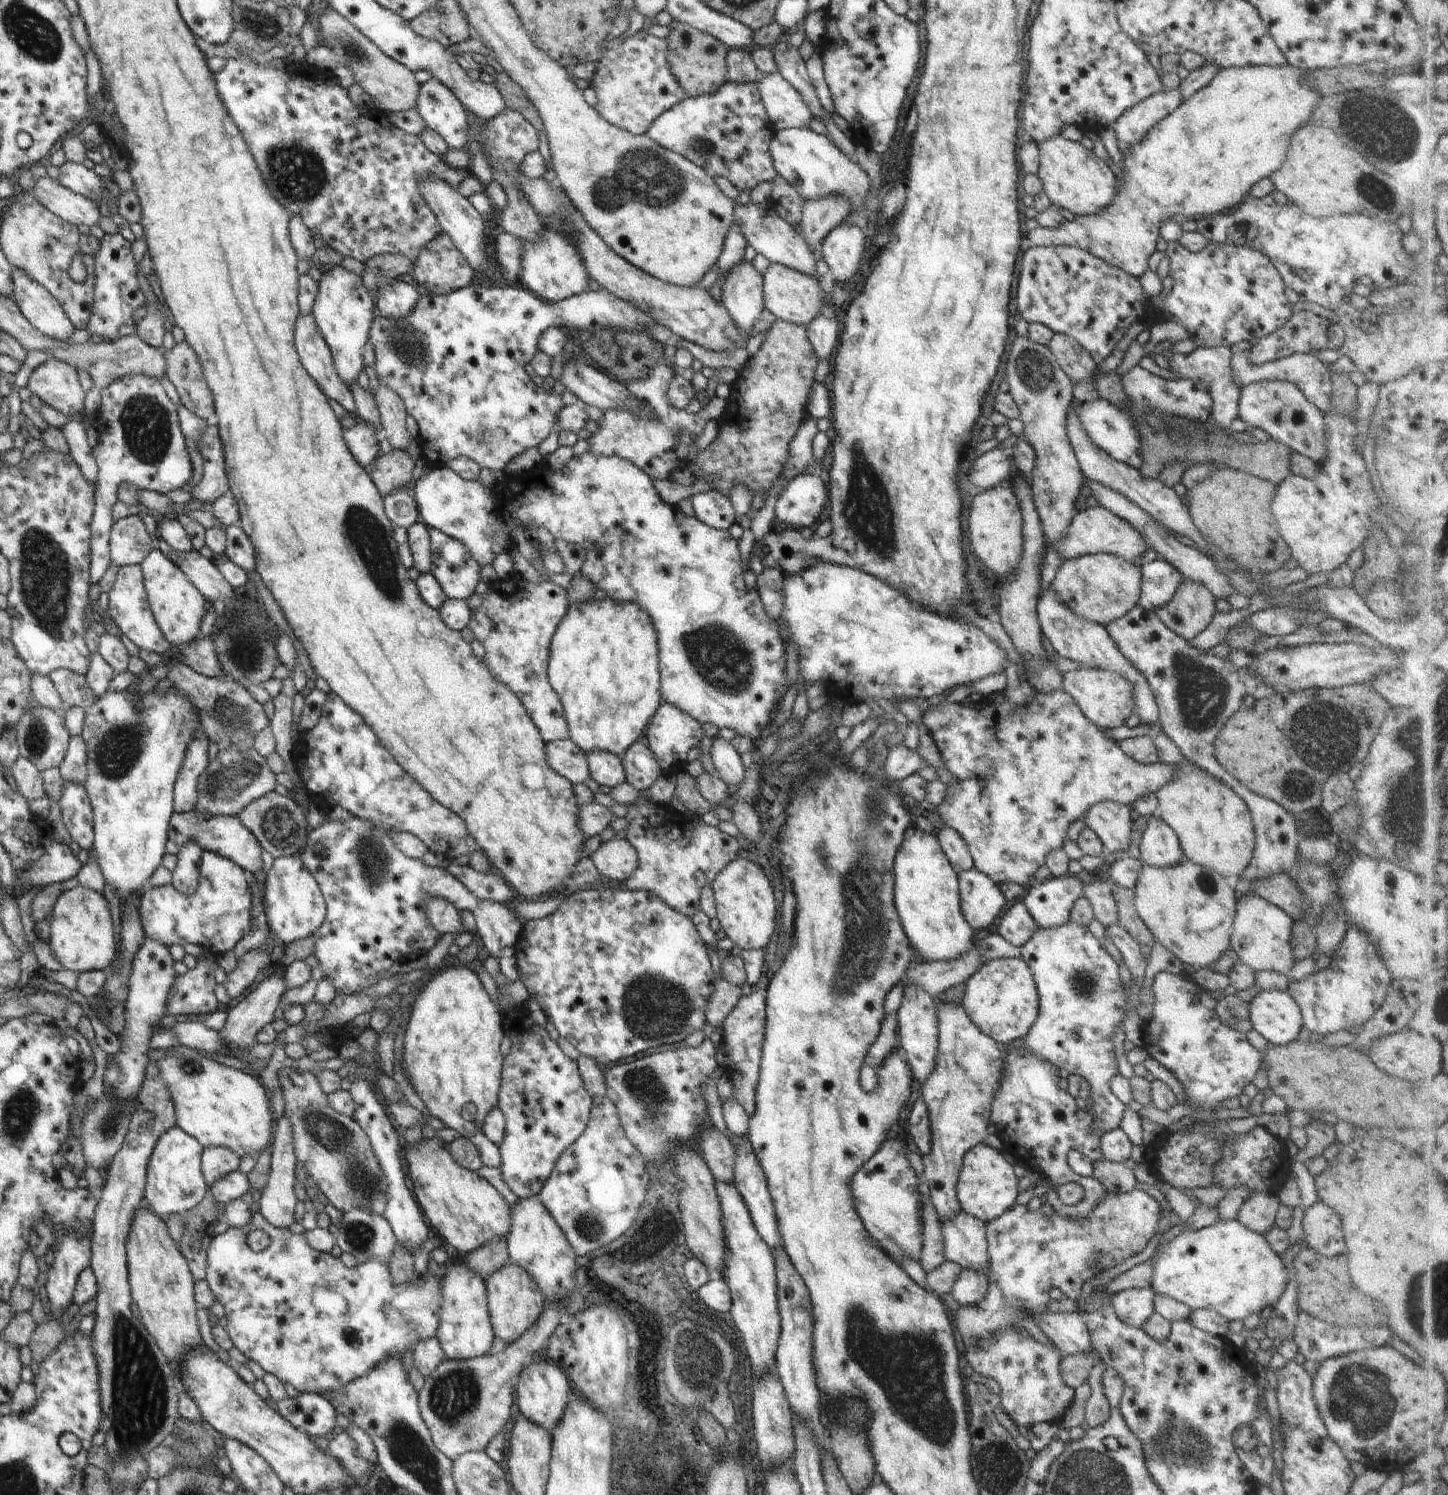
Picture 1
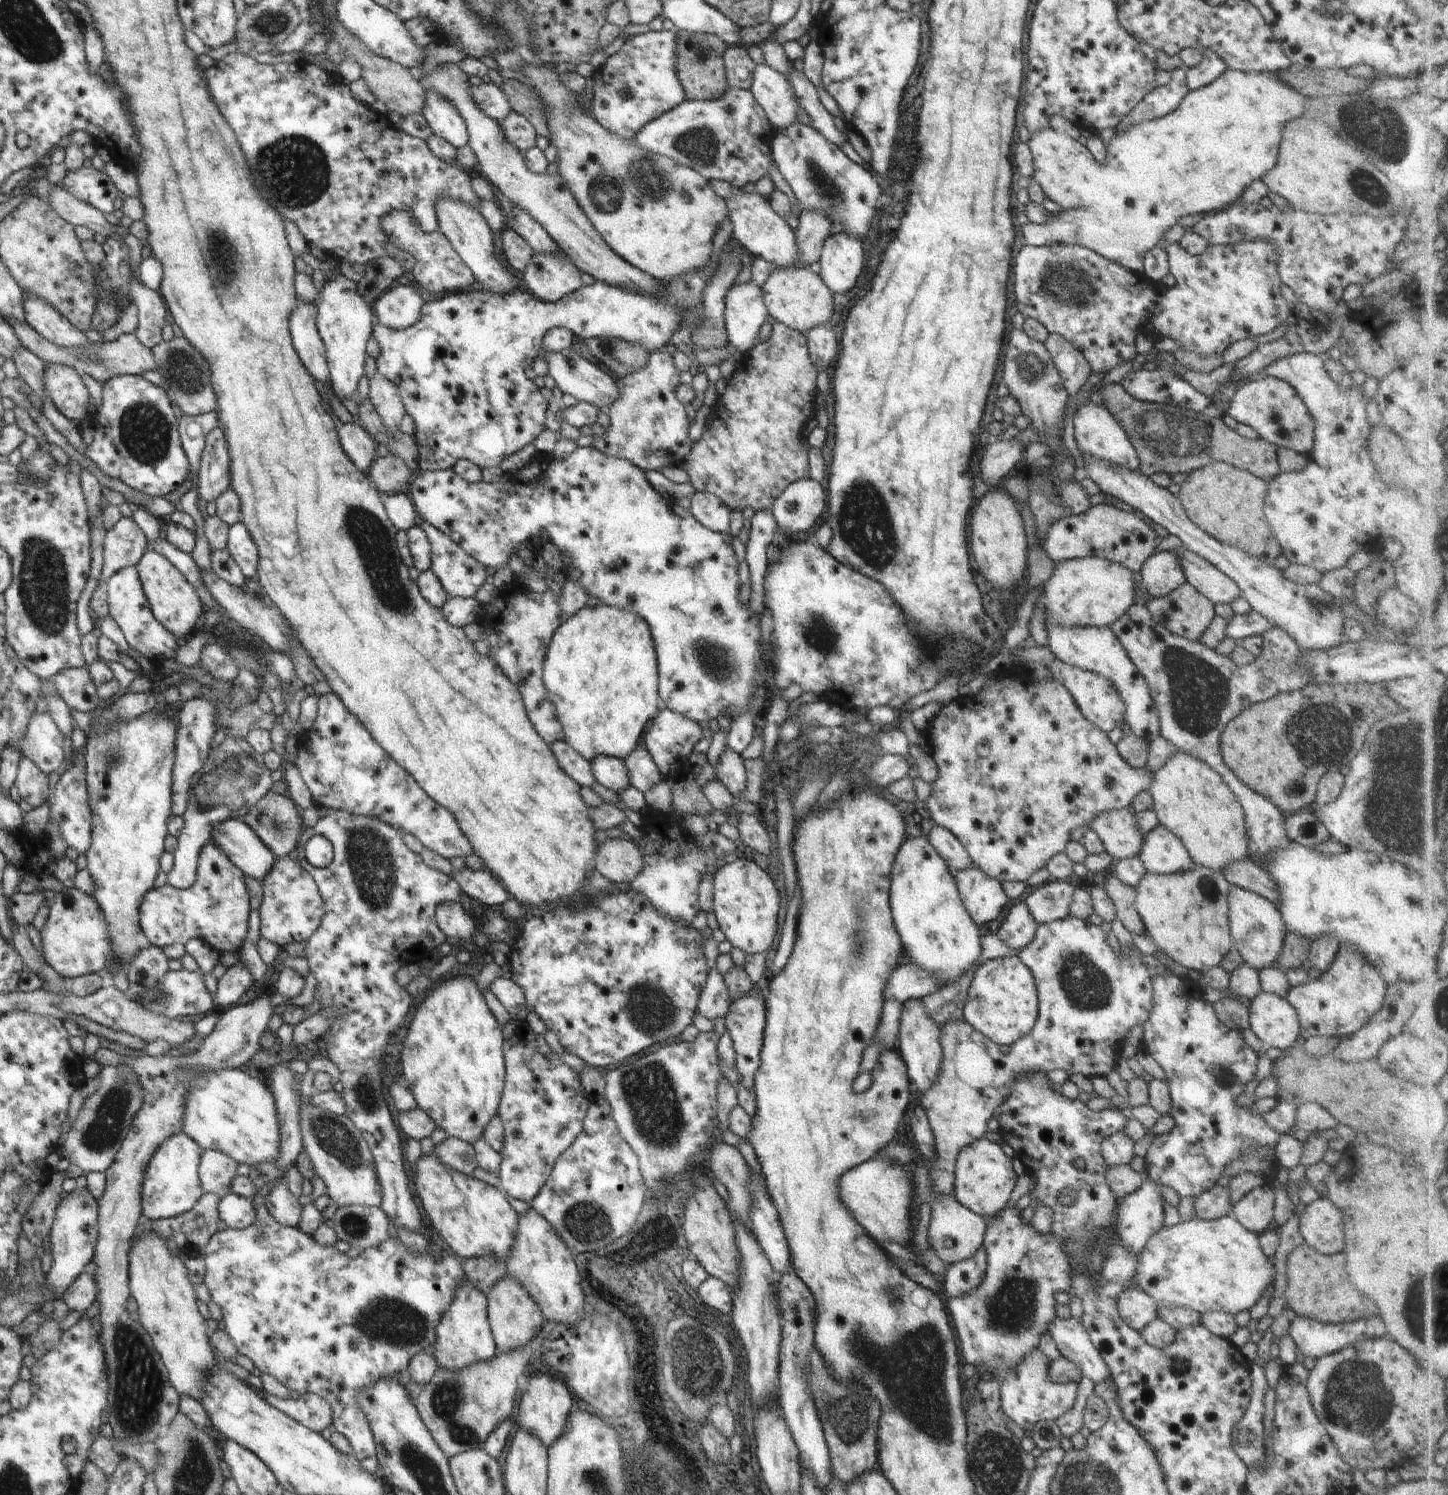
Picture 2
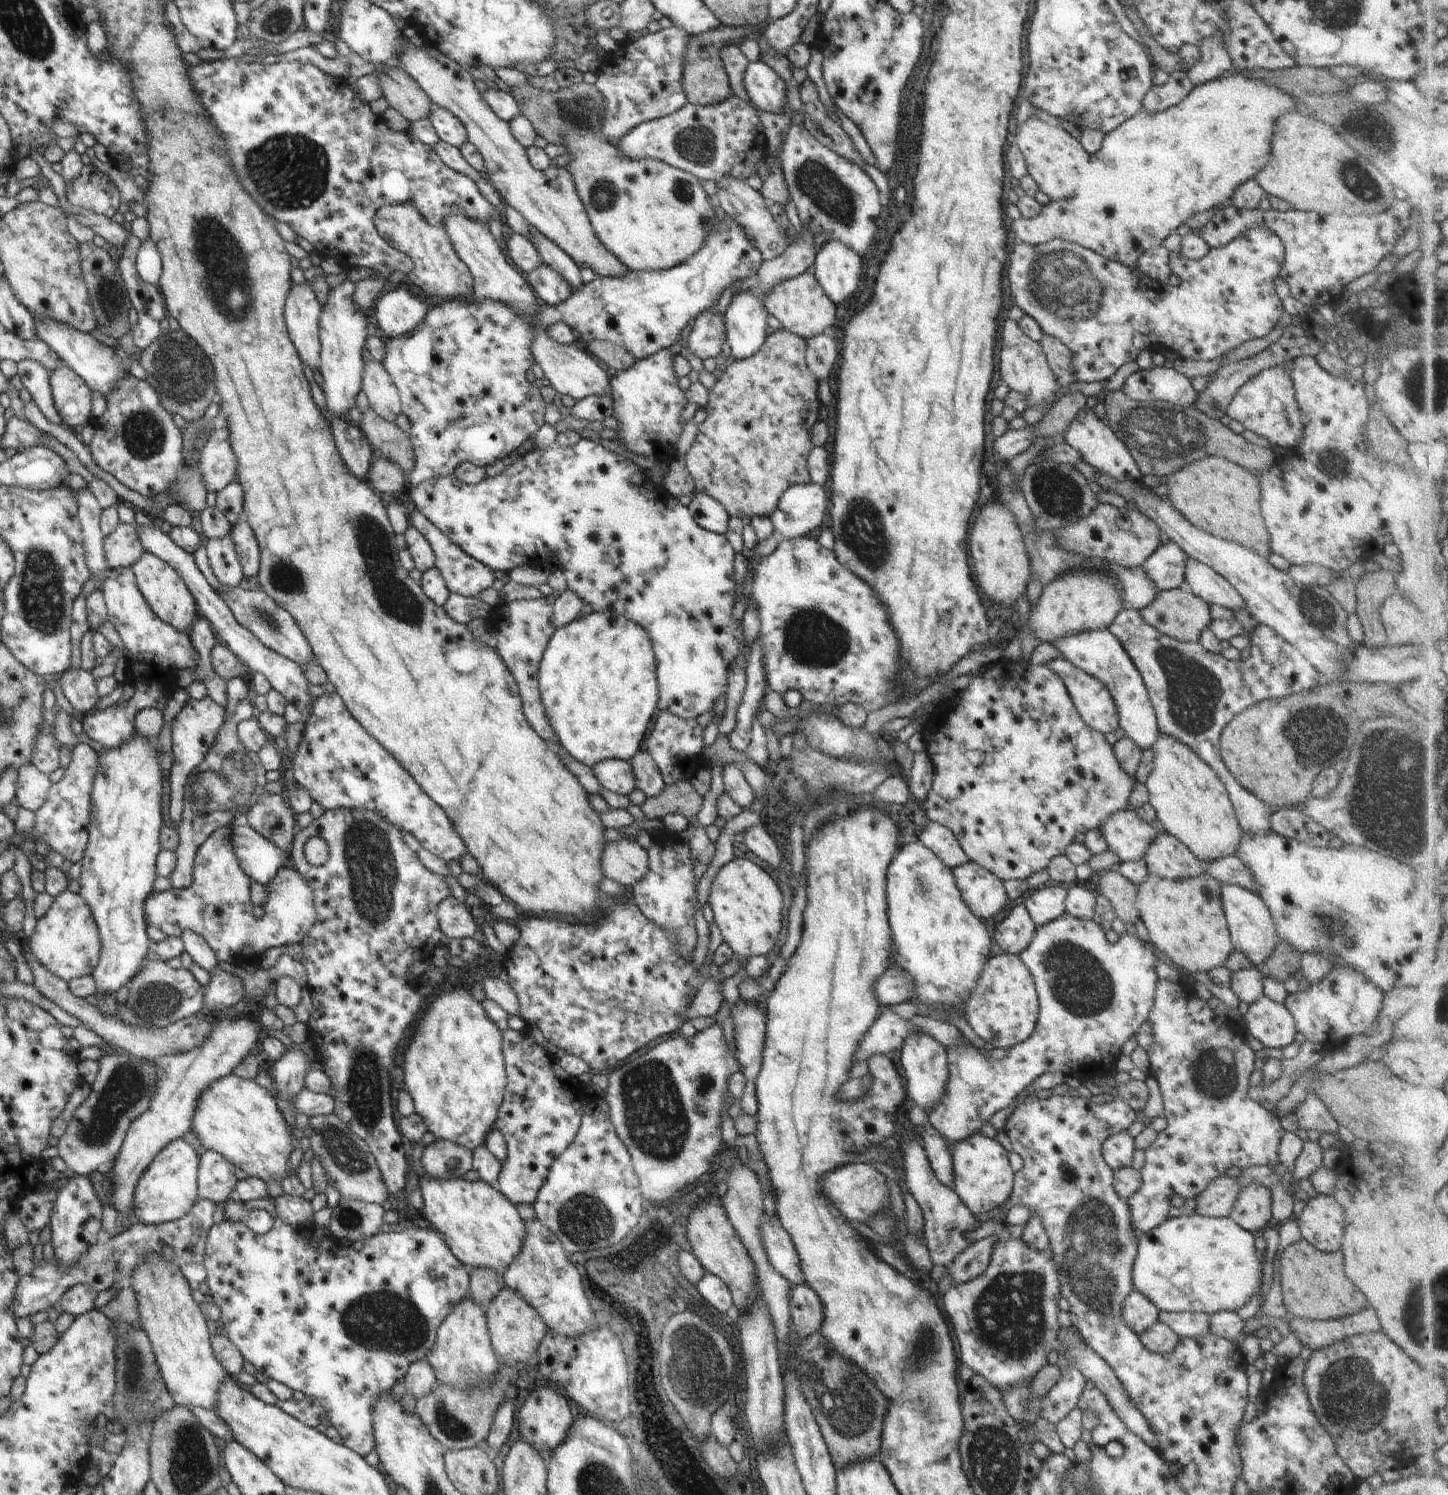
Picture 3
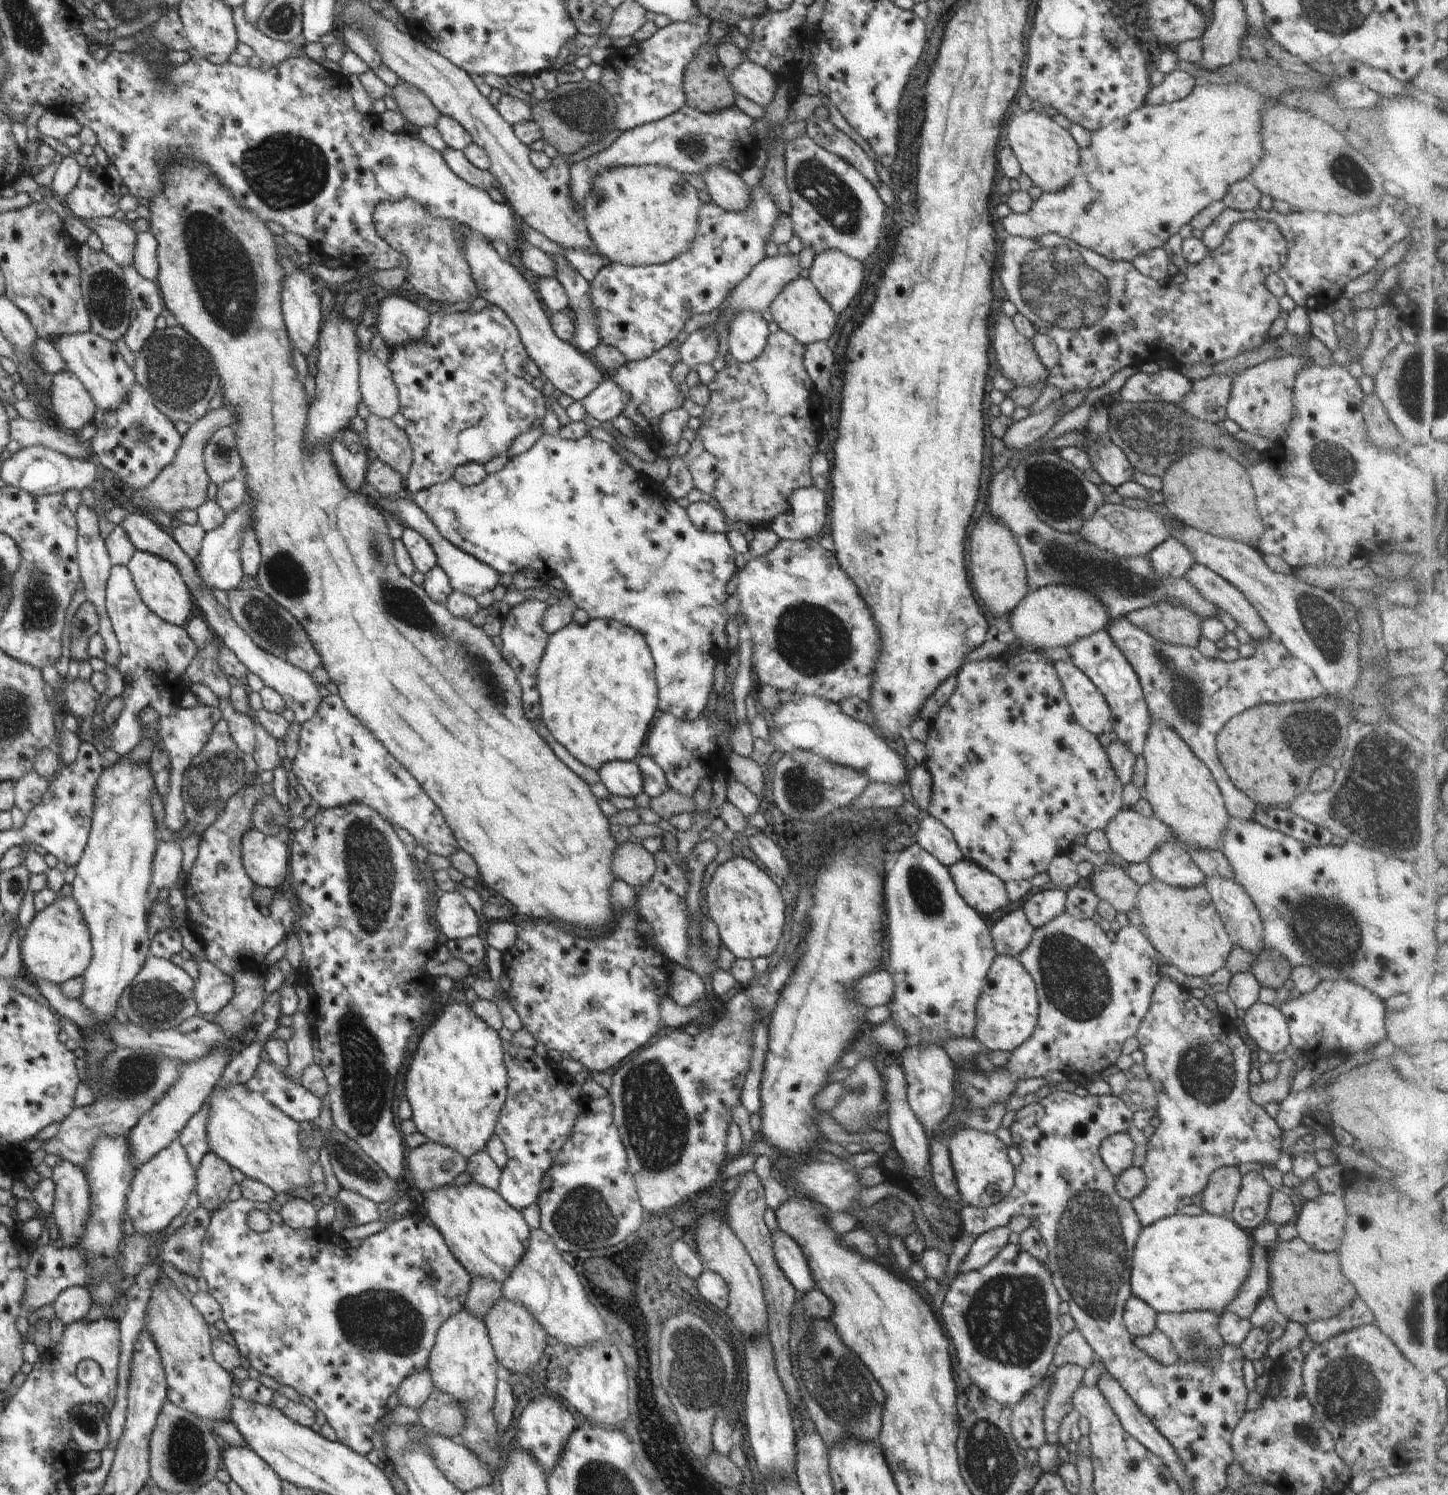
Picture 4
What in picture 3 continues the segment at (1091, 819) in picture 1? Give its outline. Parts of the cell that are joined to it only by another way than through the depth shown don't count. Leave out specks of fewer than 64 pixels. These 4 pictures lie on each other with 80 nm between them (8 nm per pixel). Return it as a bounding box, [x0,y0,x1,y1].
[1097,808,1162,861]

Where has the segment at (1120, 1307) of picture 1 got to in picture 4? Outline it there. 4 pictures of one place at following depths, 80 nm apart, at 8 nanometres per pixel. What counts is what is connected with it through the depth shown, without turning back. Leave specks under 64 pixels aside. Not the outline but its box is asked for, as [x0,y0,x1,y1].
[1123,1295,1157,1338]

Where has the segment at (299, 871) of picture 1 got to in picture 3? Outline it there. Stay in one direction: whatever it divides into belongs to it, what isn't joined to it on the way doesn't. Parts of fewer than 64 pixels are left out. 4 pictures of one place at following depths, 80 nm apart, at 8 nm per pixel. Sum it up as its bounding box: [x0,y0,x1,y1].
[144,826,317,968]

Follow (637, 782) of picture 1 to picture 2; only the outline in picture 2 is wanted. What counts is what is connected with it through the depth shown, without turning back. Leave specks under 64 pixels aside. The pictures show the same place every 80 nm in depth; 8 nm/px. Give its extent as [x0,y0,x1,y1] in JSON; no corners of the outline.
[623,745,664,792]

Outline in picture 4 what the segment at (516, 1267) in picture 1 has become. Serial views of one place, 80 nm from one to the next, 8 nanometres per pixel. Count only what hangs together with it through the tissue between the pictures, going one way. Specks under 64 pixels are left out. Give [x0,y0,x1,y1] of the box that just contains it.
[483,1296,549,1374]

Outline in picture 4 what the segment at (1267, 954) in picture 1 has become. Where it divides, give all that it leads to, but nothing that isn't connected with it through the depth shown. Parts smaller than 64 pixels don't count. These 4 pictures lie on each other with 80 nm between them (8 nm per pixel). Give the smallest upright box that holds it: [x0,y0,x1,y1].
[1202,877,1267,956]

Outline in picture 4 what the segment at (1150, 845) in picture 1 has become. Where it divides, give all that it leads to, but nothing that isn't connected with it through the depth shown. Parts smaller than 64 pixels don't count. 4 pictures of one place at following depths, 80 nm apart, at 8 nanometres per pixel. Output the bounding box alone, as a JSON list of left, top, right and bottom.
[1147,841,1206,888]

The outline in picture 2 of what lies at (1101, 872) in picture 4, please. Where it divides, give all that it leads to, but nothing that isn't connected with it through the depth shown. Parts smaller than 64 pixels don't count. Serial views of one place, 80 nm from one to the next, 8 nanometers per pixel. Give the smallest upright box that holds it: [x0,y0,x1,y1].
[1103,874,1146,935]

